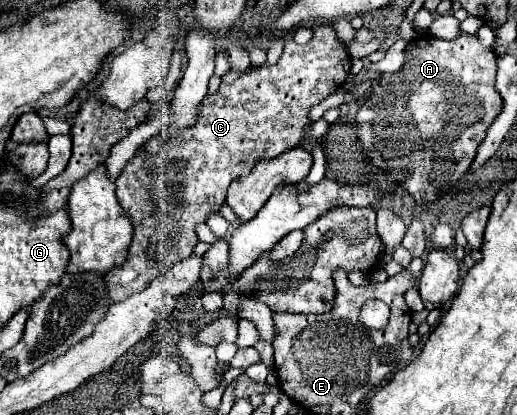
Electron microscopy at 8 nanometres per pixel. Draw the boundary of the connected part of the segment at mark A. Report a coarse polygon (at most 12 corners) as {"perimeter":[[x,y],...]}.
{"perimeter":[[415,36],[353,124],[319,140],[327,176],[410,170],[371,208],[429,234],[491,120],[495,52]]}

